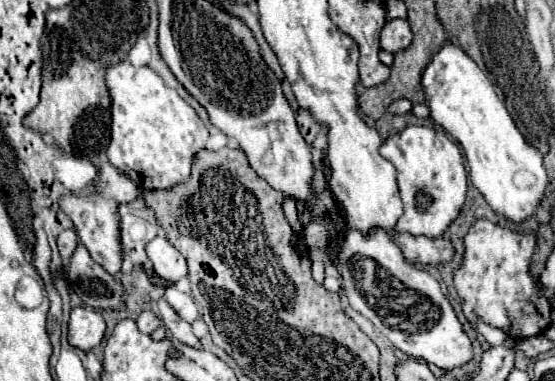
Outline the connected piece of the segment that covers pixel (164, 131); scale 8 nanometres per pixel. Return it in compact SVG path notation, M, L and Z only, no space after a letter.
M121 61L107 69L105 81L113 99L109 163L143 189L171 189L187 181L191 161L205 149L209 137L197 111L149 67L133 67L129 61Z

